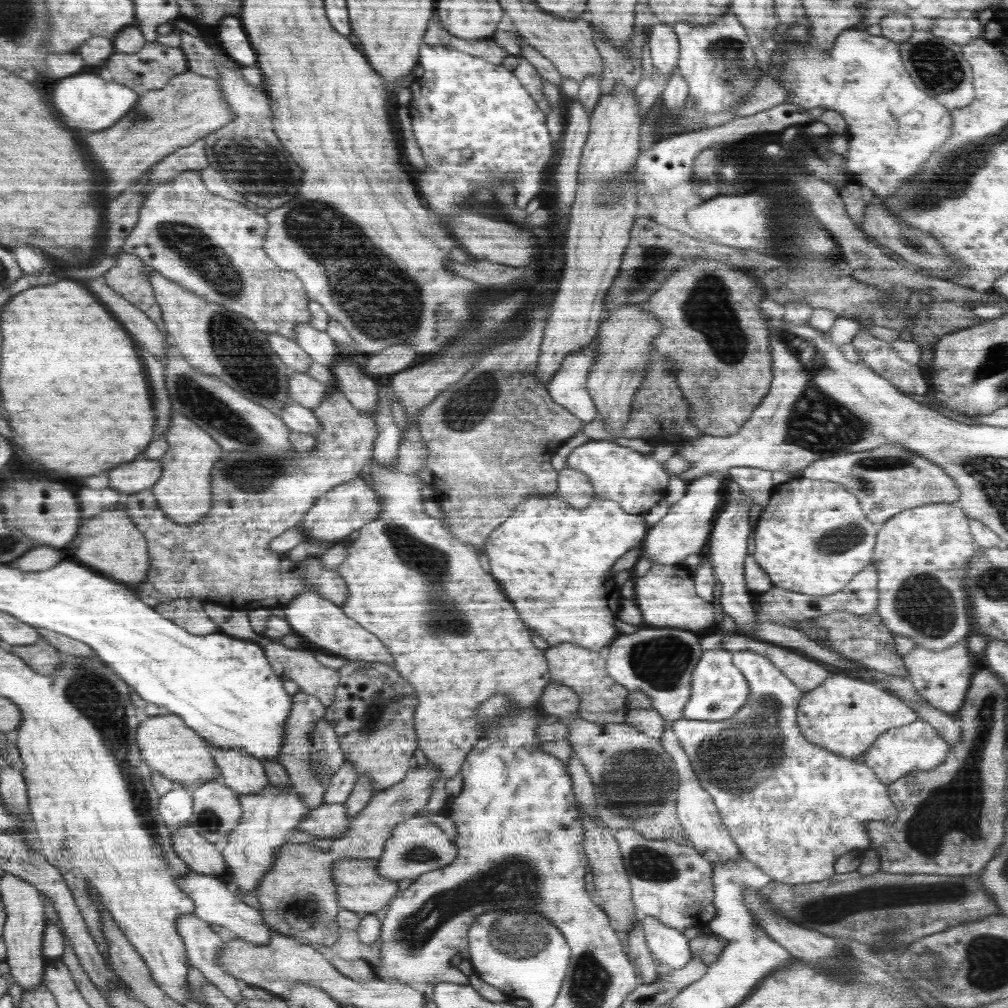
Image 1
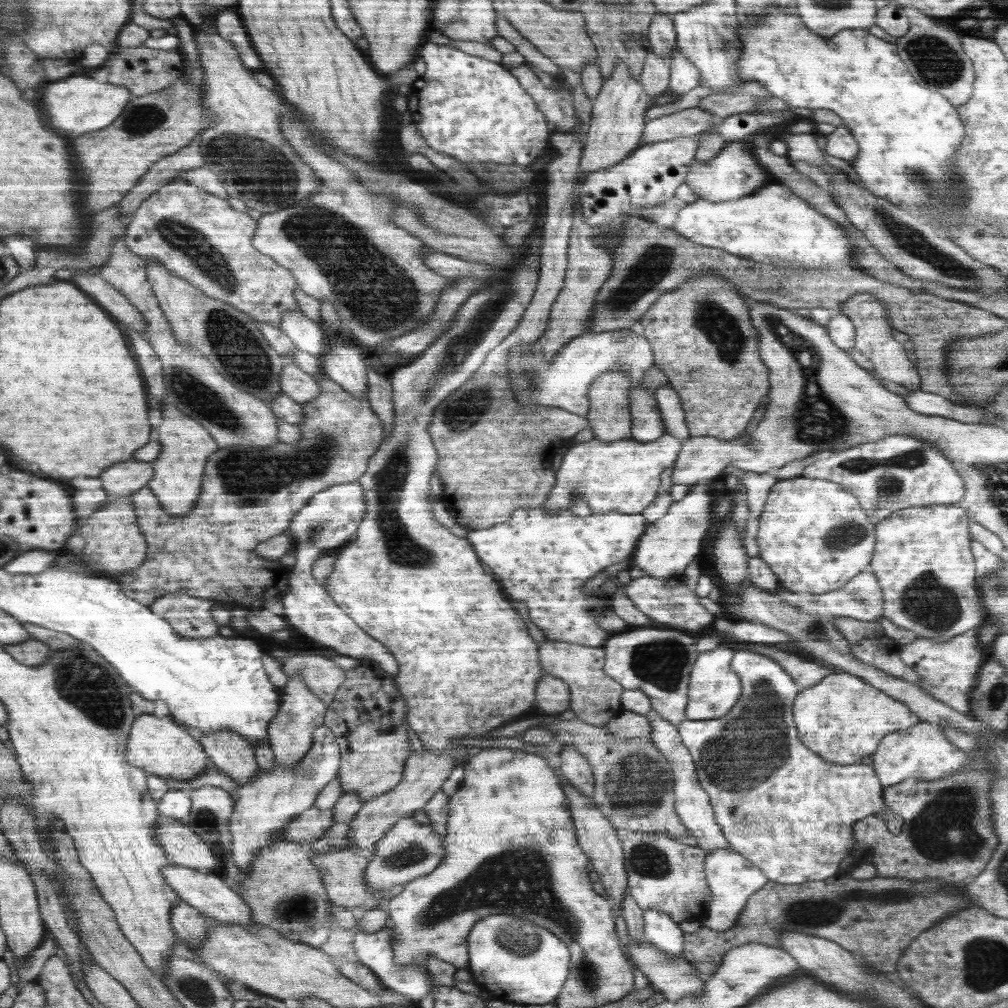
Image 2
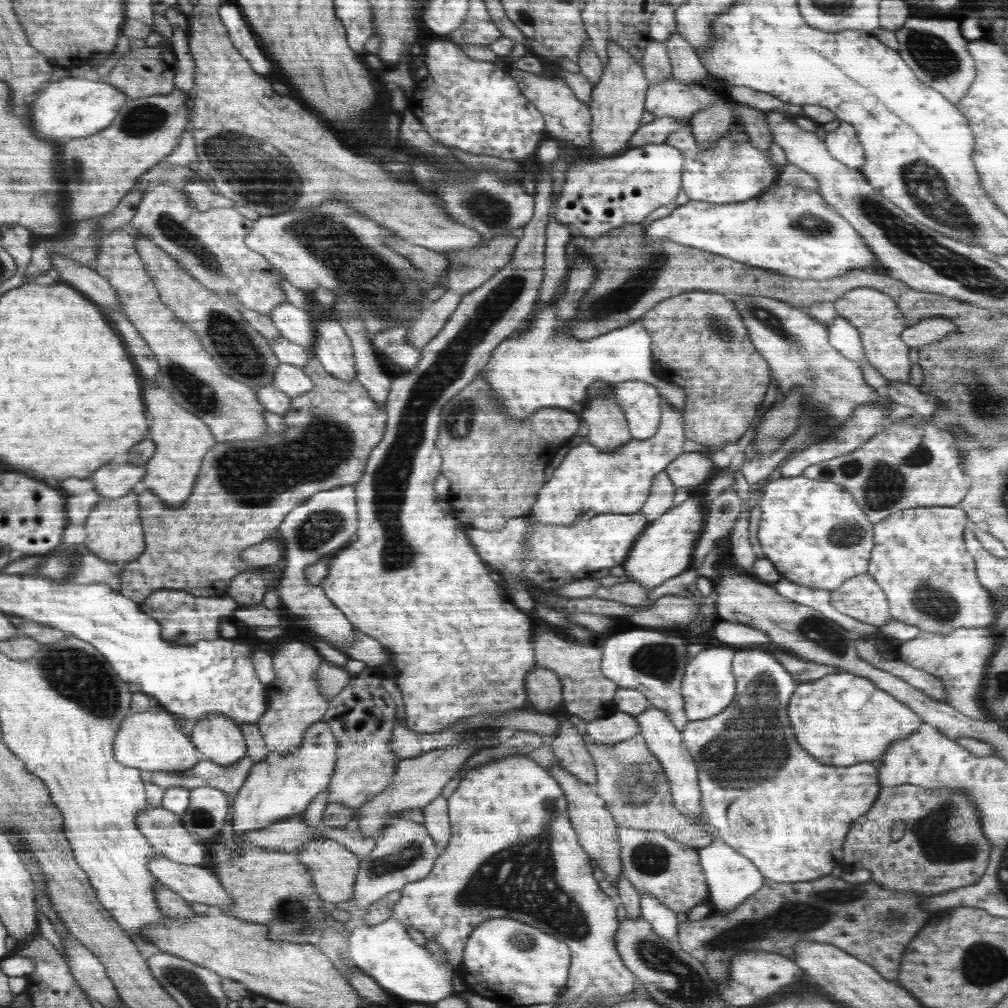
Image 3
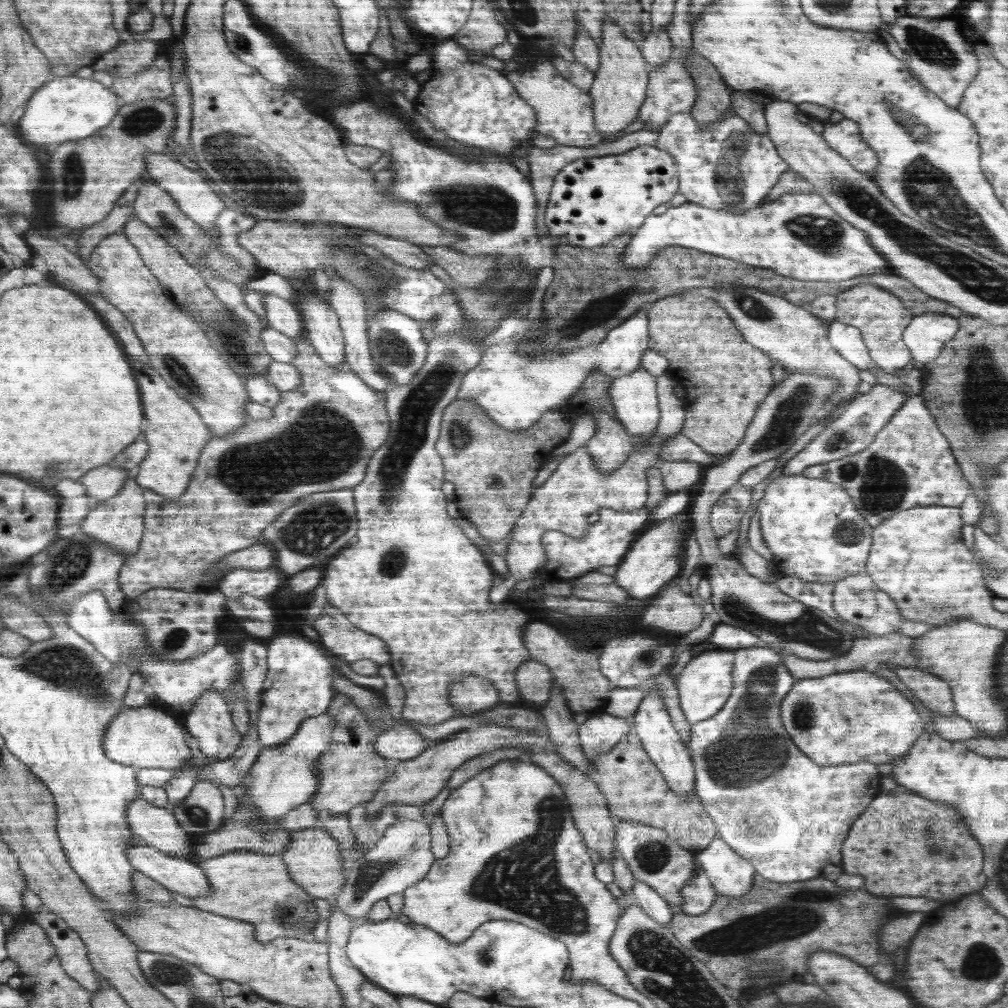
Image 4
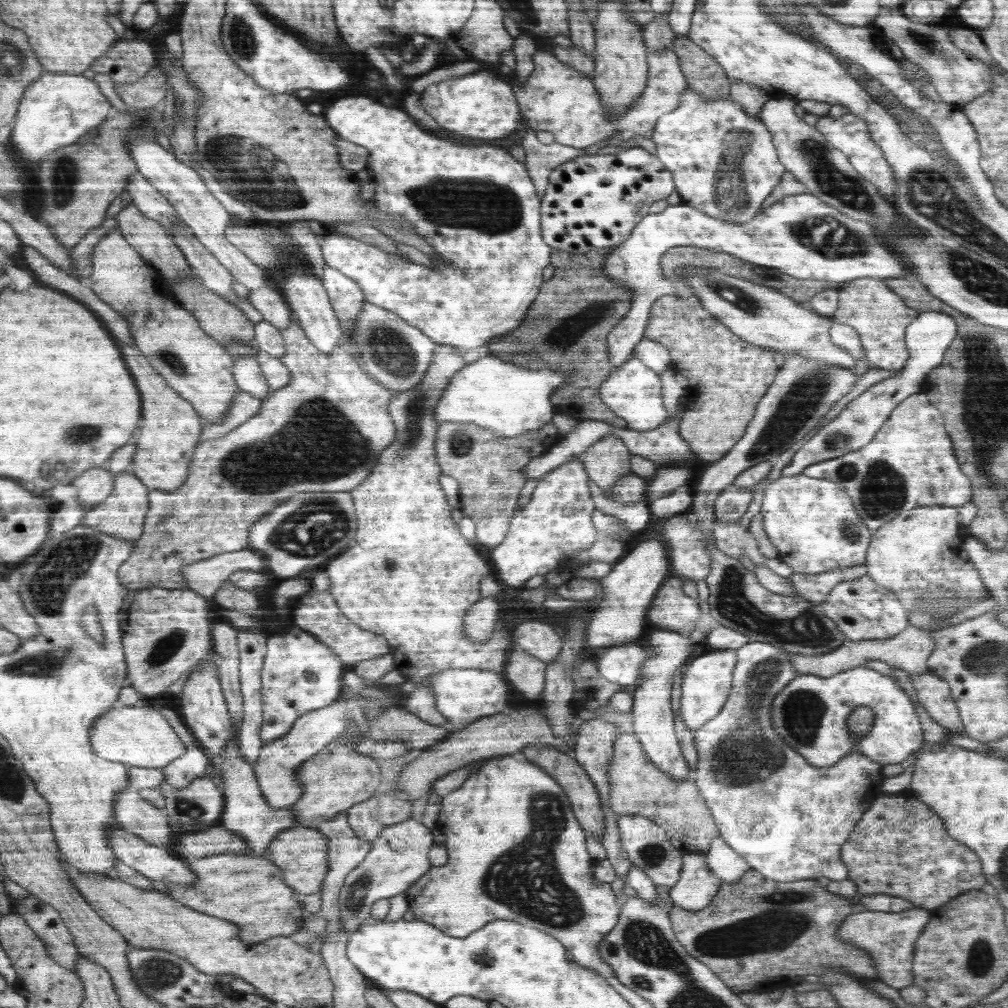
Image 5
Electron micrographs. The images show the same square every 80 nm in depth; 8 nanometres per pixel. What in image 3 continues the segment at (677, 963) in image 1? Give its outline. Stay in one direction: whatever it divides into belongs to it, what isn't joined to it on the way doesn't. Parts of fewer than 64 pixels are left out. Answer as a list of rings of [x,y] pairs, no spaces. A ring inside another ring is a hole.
[[[639,896],[641,916],[653,928],[654,934],[668,941],[678,939],[679,923],[677,916],[670,908],[660,904],[654,896]]]

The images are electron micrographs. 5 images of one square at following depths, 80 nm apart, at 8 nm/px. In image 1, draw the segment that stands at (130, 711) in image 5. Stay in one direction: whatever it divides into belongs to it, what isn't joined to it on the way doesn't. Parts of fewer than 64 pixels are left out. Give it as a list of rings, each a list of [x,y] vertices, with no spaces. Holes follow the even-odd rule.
[[[170,713],[148,717],[137,728],[137,745],[141,748],[144,761],[152,772],[159,772],[164,778],[179,782],[191,788],[196,782],[220,780],[220,769],[213,756],[208,752],[208,746],[196,731],[185,724],[182,717]]]

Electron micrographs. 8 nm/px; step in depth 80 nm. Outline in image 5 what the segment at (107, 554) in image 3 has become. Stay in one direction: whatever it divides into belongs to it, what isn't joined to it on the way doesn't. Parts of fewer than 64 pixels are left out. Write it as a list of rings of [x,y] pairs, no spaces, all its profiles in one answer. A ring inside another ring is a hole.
[[[130,471],[119,472],[115,482],[112,494],[100,504],[89,507],[81,524],[135,544],[141,538],[148,518],[150,489]]]

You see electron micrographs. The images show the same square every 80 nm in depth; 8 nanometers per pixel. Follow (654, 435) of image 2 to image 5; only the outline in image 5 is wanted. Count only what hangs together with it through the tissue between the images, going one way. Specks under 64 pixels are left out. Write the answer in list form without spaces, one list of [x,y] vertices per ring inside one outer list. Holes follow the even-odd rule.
[[[635,356],[624,366],[611,368],[608,380],[600,388],[600,395],[605,404],[618,414],[618,417],[623,418],[630,430],[654,431],[668,420],[669,412],[664,404],[664,385],[661,375]]]

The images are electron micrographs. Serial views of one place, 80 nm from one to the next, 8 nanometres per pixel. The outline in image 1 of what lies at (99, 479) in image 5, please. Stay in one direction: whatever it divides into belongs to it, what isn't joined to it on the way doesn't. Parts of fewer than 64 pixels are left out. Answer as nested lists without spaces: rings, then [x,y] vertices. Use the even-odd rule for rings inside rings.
[[[141,458],[108,472],[110,476],[108,487],[124,495],[151,489],[165,474],[164,464],[160,460]]]

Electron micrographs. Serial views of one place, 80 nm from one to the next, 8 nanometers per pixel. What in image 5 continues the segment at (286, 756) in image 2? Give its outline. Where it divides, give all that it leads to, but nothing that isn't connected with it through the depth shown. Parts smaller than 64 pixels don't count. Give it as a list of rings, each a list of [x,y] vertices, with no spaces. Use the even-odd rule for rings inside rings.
[[[293,627],[282,636],[268,638],[261,670],[263,742],[283,737],[303,714],[324,708],[337,700],[343,689],[341,677],[345,671],[341,658],[332,648],[300,627]]]

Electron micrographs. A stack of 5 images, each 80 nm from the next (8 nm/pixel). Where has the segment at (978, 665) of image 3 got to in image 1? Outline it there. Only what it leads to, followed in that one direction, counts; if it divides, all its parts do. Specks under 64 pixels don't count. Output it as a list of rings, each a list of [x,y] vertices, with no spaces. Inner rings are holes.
[[[966,638],[944,650],[931,651],[924,647],[914,647],[903,656],[904,666],[909,670],[908,680],[916,689],[916,693],[936,709],[946,713],[954,713],[962,708],[974,669],[974,661],[979,657],[968,649]]]

